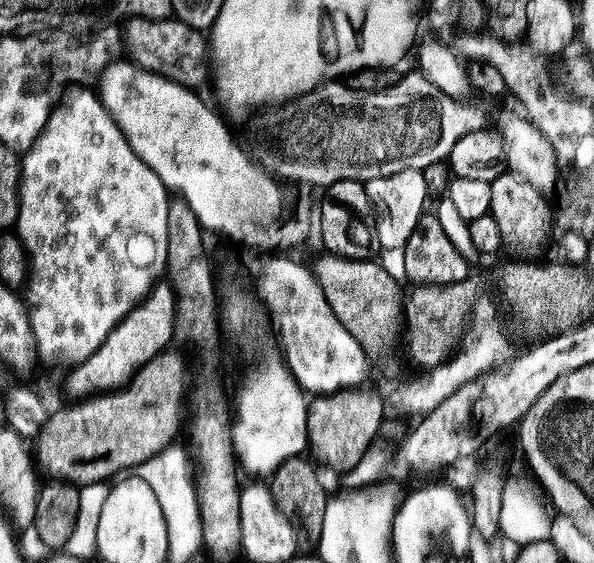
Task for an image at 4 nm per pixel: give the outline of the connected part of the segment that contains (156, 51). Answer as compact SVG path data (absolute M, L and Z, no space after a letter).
M130 17L123 25L123 45L134 65L149 69L161 77L170 77L180 85L197 87L201 68L207 65L207 41L202 30L187 27L176 19L152 21L146 17Z

